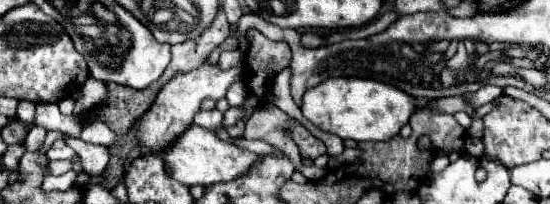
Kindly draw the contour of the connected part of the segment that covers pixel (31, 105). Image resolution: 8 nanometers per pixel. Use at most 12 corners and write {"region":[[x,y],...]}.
{"region":[[21,100],[17,116],[21,122],[31,124],[35,116],[35,102]]}

